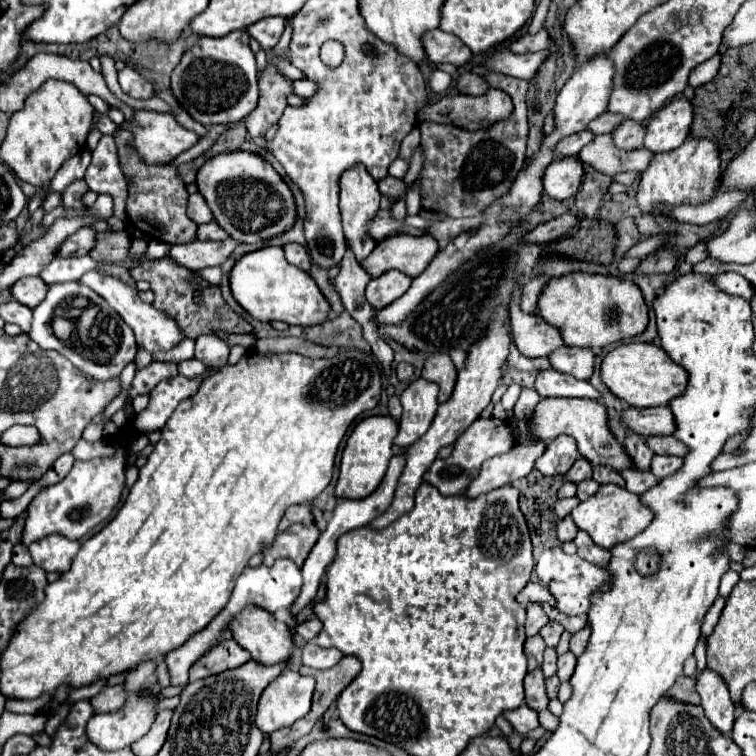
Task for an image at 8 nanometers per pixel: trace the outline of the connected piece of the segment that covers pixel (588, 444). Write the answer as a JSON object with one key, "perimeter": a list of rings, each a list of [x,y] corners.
{"perimeter":[[[542,398],[530,416],[530,430],[544,442],[554,440],[558,434],[576,438],[578,452],[592,462],[592,466],[610,466],[612,470],[632,468],[624,448],[614,440],[606,426],[606,408],[594,400],[582,398]]]}

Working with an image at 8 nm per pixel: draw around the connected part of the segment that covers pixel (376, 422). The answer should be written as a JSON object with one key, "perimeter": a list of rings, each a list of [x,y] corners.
{"perimeter":[[[370,416],[370,418],[360,420],[354,426],[354,430],[348,436],[348,442],[344,446],[344,452],[342,452],[340,476],[338,476],[338,484],[334,490],[336,498],[360,500],[360,498],[370,496],[378,488],[378,484],[382,482],[382,478],[388,470],[388,462],[394,456],[392,440],[396,434],[398,434],[398,424],[390,416]]]}

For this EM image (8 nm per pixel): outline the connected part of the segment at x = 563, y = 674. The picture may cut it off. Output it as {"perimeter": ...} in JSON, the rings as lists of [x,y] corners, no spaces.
{"perimeter":[[[566,652],[562,656],[558,656],[558,678],[560,682],[568,682],[572,672],[576,666],[576,656],[572,652]]]}

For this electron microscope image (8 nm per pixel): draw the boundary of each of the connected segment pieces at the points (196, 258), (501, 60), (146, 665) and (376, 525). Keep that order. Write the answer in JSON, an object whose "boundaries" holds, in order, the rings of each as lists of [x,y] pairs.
{"boundaries":[[[[228,238],[224,242],[194,240],[188,244],[172,246],[168,256],[174,258],[174,262],[178,262],[180,266],[186,266],[190,270],[204,270],[208,266],[220,266],[222,262],[226,262],[226,258],[234,252],[238,244],[240,242],[234,238]]],[[[502,50],[496,52],[490,60],[486,60],[486,64],[494,70],[494,72],[504,72],[508,76],[514,78],[534,78],[534,74],[538,74],[540,66],[546,62],[546,58],[550,58],[550,50],[542,50],[542,52],[534,52],[534,54],[512,54],[510,50]]],[[[148,660],[148,662],[142,662],[138,668],[134,668],[128,674],[128,678],[124,682],[126,690],[128,690],[128,700],[122,706],[122,710],[112,712],[112,714],[98,714],[98,716],[90,718],[90,722],[86,726],[86,734],[88,734],[90,742],[94,742],[94,746],[98,746],[106,752],[122,750],[122,748],[128,748],[132,742],[136,742],[150,730],[150,726],[156,718],[156,704],[158,704],[158,692],[160,692],[160,686],[156,684],[154,668],[156,668],[156,662]]],[[[498,308],[496,310],[496,322],[494,326],[490,328],[488,336],[478,340],[468,356],[466,356],[466,368],[458,372],[458,382],[456,382],[456,388],[454,388],[454,394],[450,396],[448,402],[440,404],[438,406],[438,412],[436,412],[436,418],[430,426],[430,430],[418,440],[414,442],[414,446],[408,446],[402,456],[406,460],[404,464],[404,470],[398,478],[398,486],[396,486],[396,494],[394,494],[394,500],[390,504],[390,508],[386,512],[382,512],[378,518],[374,518],[368,526],[372,530],[384,530],[386,526],[390,526],[394,520],[398,520],[398,516],[406,514],[412,506],[414,506],[414,492],[418,490],[418,486],[422,484],[422,476],[424,472],[432,466],[432,462],[438,458],[438,452],[440,448],[444,446],[450,446],[456,442],[456,438],[476,420],[480,418],[480,412],[490,404],[490,398],[502,378],[502,366],[504,366],[504,360],[506,360],[506,354],[508,354],[508,344],[510,344],[510,336],[508,336],[508,312],[504,308]]]]}

